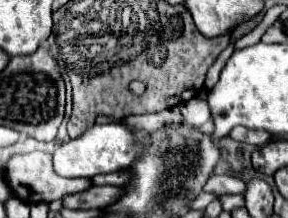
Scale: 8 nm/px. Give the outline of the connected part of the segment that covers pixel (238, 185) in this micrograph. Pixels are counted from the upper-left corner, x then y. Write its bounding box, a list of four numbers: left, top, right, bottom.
[204,176,246,196]

